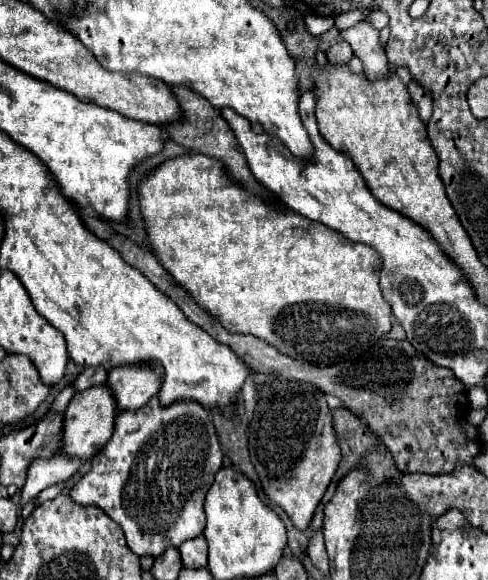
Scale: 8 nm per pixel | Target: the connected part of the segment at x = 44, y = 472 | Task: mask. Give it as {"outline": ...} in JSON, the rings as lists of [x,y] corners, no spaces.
{"outline":[[[49,458],[33,460],[27,468],[27,480],[21,488],[21,506],[31,502],[43,488],[69,480],[81,466],[81,460],[69,458]]]}

